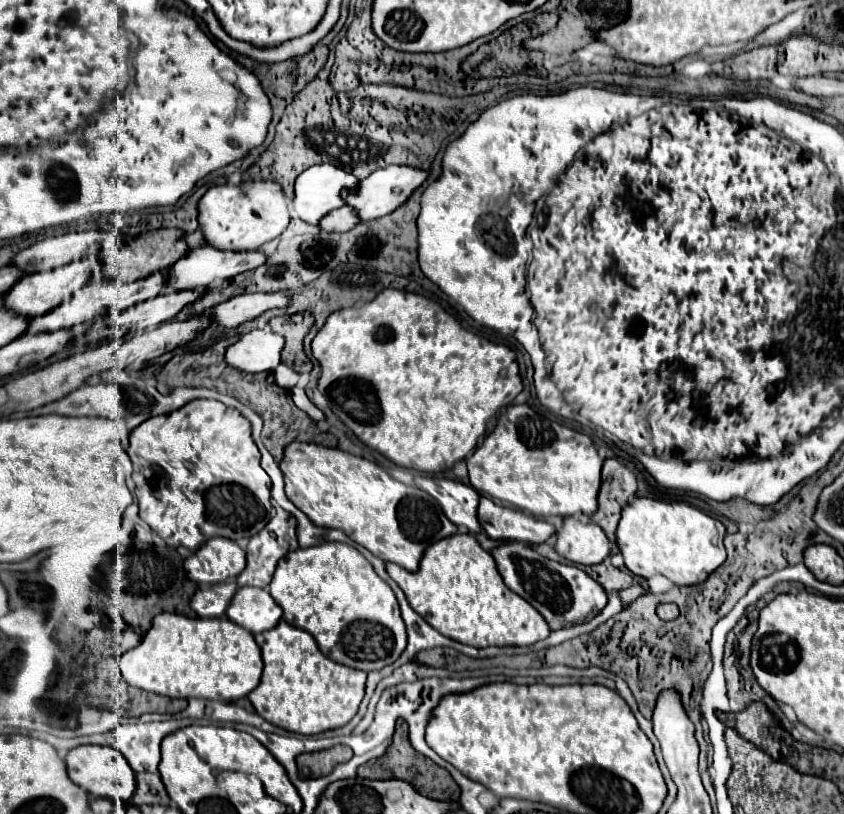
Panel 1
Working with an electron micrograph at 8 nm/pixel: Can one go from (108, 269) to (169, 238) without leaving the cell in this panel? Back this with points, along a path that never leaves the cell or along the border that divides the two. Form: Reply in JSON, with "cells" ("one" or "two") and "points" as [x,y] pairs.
{"cells":"one","points":[[146,247]]}

